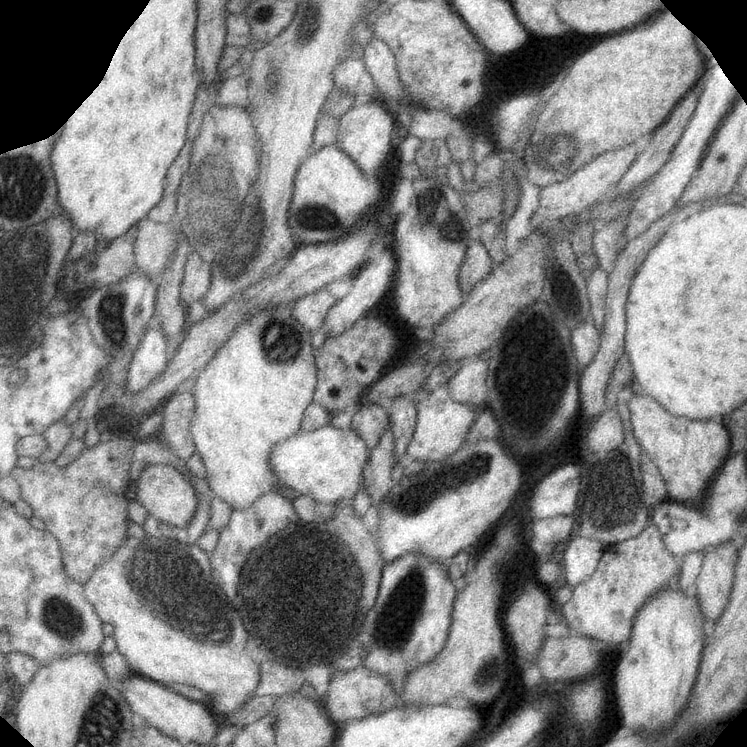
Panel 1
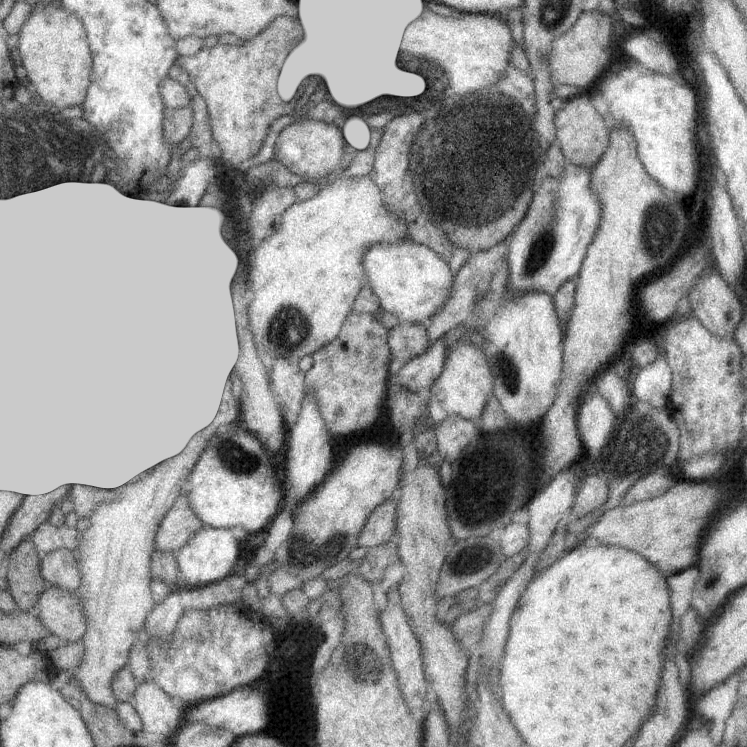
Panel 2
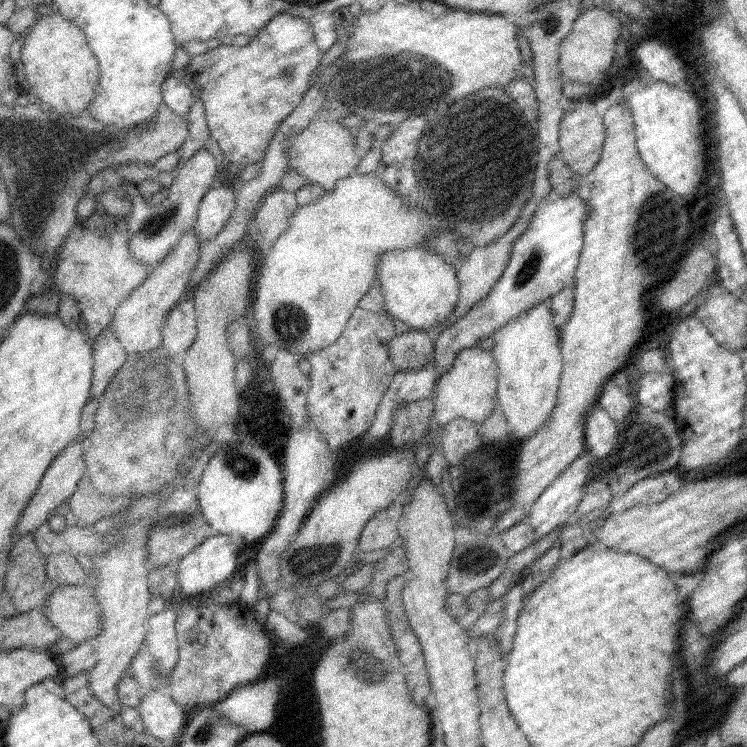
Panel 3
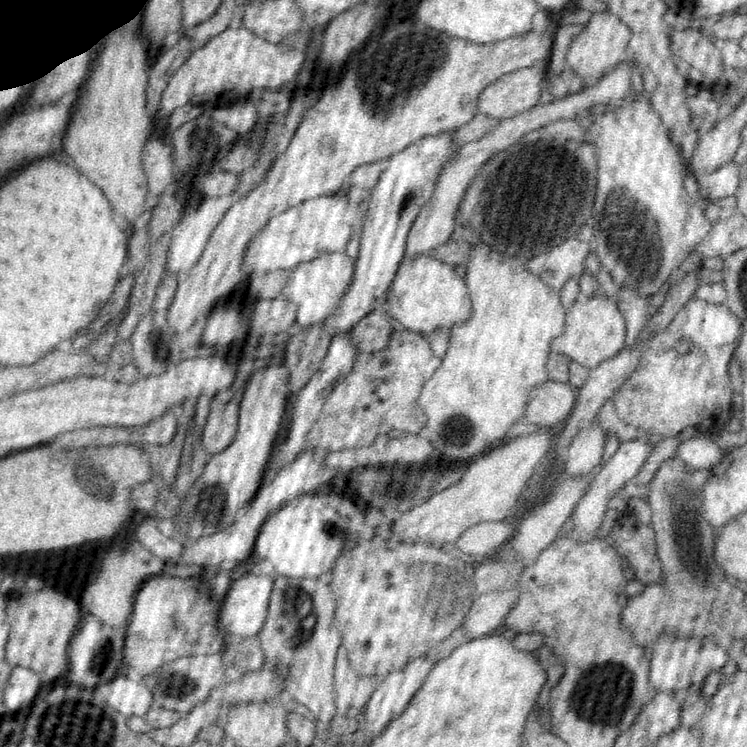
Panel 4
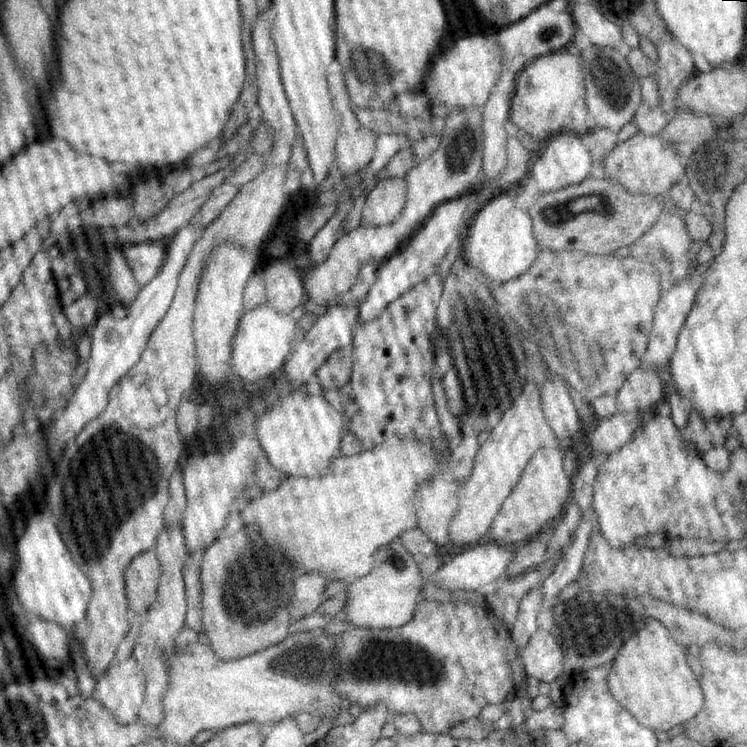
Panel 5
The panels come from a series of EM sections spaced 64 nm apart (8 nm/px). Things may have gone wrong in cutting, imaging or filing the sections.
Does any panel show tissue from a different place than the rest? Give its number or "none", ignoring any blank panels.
none

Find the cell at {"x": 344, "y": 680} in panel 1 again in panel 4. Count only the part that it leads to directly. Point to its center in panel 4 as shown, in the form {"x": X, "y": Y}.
{"x": 519, "y": 90}

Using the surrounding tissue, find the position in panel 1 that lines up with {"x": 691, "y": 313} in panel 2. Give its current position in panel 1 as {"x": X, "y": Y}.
{"x": 566, "y": 632}

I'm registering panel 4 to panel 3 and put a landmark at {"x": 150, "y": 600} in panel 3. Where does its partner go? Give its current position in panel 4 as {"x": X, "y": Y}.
{"x": 245, "y": 665}

